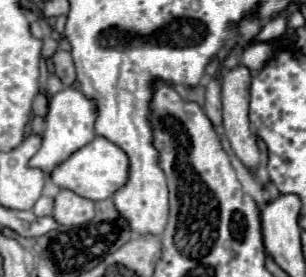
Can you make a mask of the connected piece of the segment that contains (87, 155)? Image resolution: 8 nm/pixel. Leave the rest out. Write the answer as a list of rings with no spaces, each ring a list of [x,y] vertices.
[[[96,136],[90,144],[74,152],[64,164],[56,166],[50,180],[58,184],[60,188],[70,188],[78,196],[90,198],[94,202],[110,198],[118,188],[122,188],[128,182],[128,156],[122,148],[106,140],[104,136]]]

